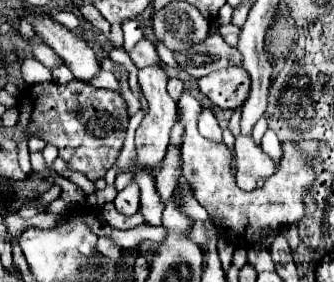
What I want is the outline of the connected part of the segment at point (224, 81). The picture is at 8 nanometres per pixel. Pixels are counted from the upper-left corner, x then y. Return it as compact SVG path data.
M241 67L219 69L199 79L201 93L221 109L235 109L243 105L249 95L249 85L249 75Z

